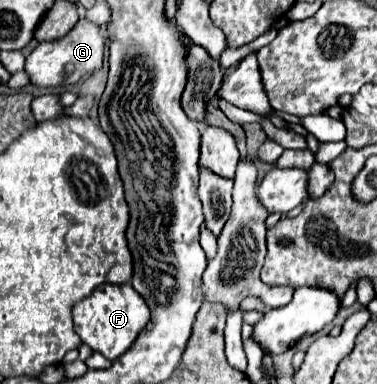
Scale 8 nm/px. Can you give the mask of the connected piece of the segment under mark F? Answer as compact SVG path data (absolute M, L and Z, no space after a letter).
M103 284L97 286L91 296L83 298L73 306L73 322L75 332L79 334L83 344L93 350L99 350L109 360L117 360L131 348L131 344L137 340L137 336L149 322L149 308L131 284Z

